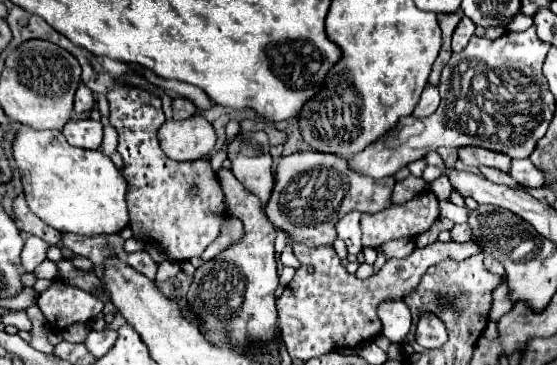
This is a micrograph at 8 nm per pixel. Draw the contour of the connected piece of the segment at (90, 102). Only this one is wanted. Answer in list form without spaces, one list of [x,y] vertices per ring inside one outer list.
[[[80,85],[76,91],[76,99],[74,99],[74,113],[84,113],[84,111],[92,109],[94,105],[96,105],[94,93],[90,89],[86,89],[84,85]]]

